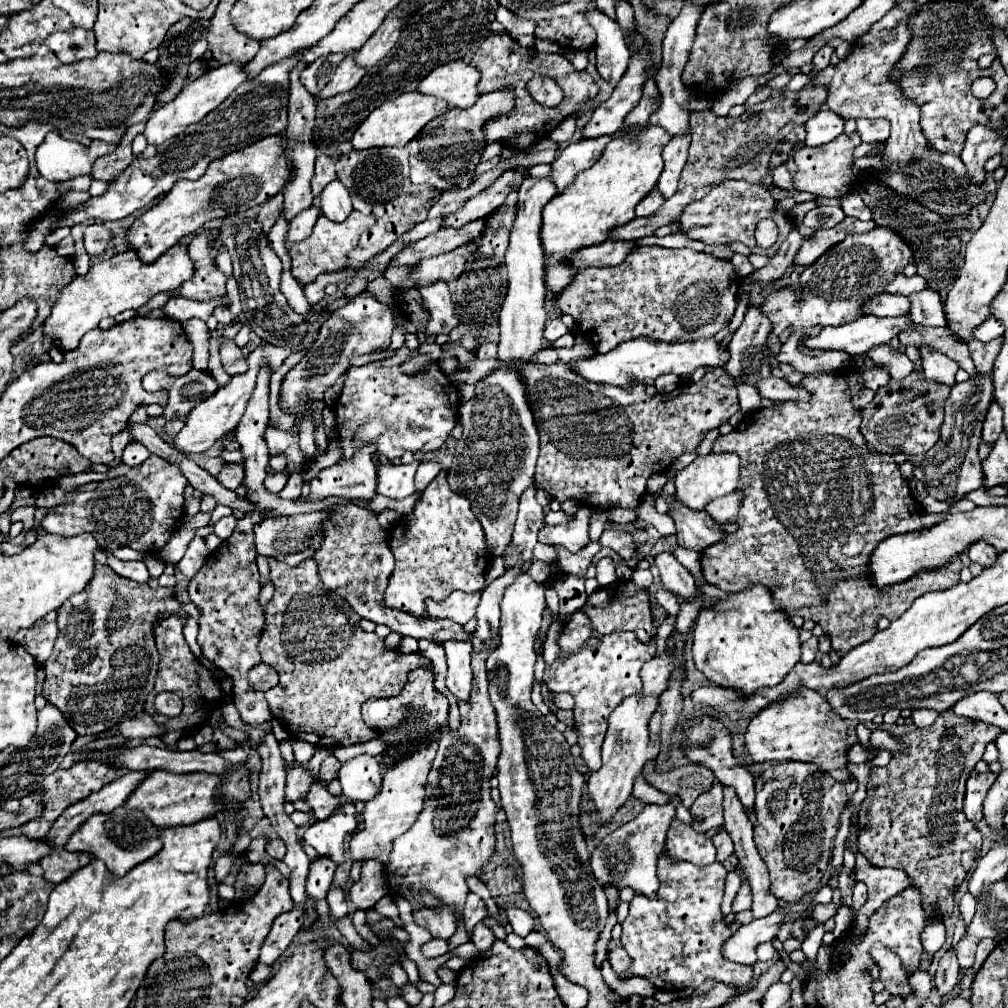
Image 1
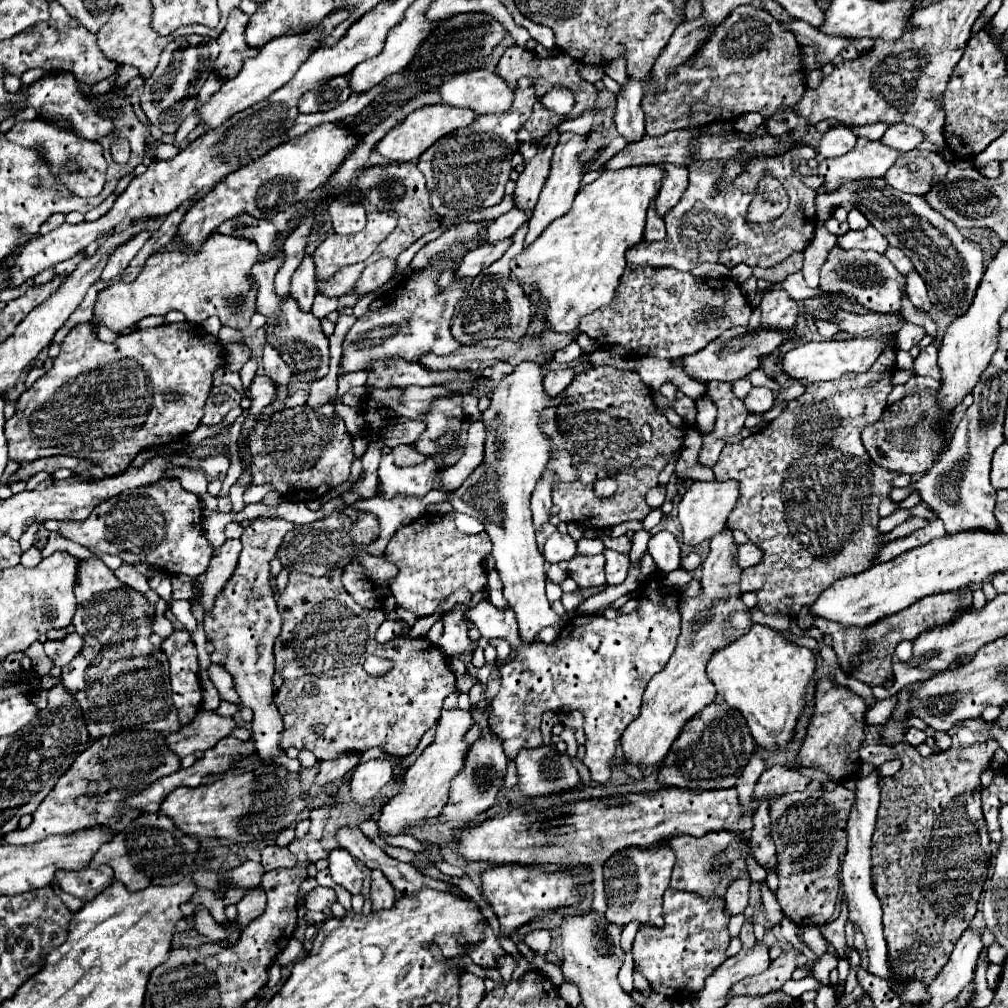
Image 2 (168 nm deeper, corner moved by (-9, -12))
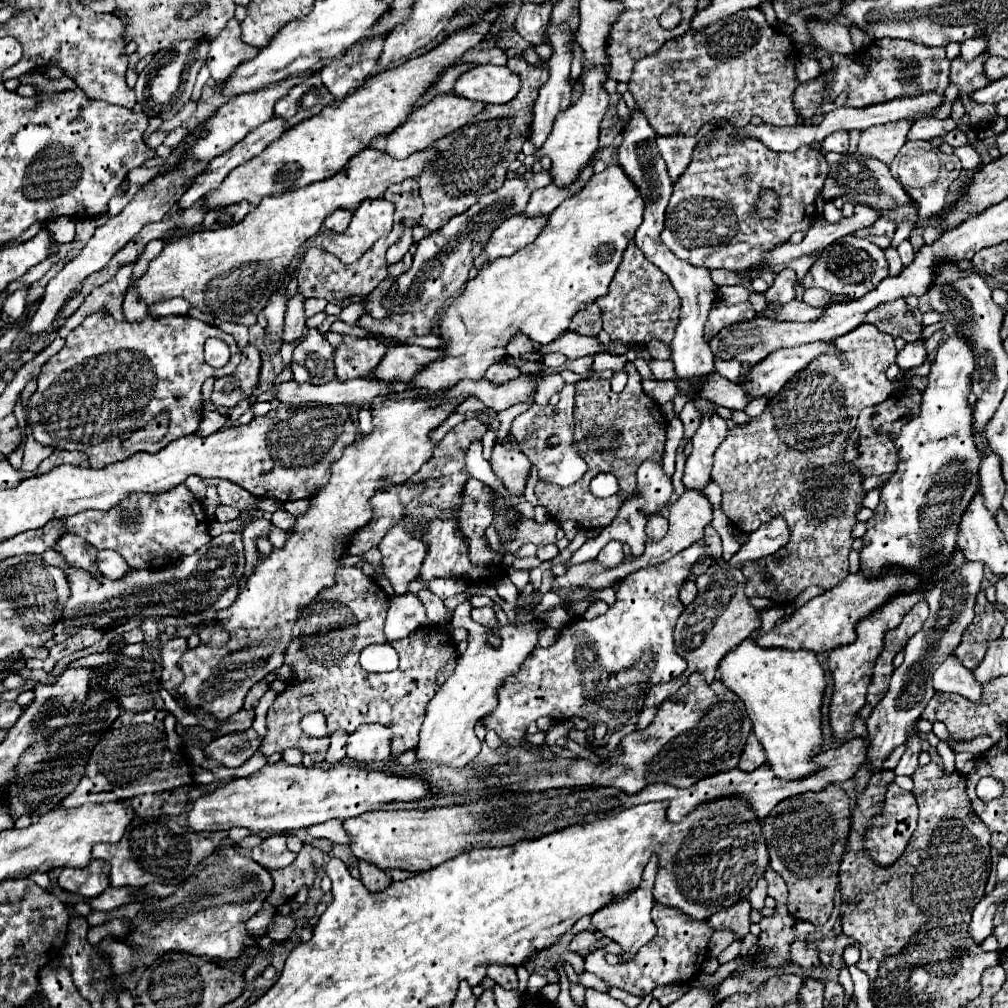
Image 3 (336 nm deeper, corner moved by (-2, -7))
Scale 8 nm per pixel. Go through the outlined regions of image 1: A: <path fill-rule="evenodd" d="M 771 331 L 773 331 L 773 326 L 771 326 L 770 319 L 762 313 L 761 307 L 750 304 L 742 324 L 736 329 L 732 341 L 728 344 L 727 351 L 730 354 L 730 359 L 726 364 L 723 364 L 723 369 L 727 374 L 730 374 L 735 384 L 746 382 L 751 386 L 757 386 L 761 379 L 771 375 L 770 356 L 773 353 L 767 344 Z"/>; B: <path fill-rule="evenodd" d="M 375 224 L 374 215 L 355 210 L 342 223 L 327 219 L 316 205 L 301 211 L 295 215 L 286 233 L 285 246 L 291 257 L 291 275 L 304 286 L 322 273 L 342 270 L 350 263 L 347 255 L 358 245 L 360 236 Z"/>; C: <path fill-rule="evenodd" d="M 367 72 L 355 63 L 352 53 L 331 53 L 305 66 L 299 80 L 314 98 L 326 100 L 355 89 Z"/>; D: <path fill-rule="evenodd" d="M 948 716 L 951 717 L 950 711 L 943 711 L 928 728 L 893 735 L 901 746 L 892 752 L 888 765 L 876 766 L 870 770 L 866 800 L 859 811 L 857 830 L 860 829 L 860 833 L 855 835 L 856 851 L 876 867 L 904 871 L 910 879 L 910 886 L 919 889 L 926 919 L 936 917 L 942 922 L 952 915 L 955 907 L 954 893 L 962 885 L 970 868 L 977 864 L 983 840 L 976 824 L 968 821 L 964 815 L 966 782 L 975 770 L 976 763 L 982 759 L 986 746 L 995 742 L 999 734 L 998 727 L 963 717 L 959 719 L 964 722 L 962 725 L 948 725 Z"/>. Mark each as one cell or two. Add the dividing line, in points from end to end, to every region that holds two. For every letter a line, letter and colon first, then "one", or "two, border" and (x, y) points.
A: one
B: two, border (321, 214), (315, 221), (309, 235), (303, 240), (295, 242), (289, 251)
C: two, border (345, 54), (337, 65), (332, 77), (316, 95), (317, 97)
D: one

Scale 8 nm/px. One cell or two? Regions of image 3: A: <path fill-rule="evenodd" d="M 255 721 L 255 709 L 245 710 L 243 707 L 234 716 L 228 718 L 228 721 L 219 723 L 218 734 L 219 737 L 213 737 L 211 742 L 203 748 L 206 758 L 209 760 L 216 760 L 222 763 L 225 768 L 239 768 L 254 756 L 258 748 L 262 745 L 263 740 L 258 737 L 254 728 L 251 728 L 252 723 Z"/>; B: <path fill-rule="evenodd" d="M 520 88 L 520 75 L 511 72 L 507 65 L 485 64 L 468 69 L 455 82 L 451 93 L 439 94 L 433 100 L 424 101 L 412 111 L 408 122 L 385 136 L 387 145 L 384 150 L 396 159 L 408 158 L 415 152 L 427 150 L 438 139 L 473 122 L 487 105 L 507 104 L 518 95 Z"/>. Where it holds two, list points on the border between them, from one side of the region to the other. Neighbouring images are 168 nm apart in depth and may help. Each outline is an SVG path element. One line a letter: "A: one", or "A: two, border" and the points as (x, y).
A: two, border (250, 728), (234, 731), (219, 735)
B: two, border (452, 92), (469, 99), (482, 100), (486, 105)

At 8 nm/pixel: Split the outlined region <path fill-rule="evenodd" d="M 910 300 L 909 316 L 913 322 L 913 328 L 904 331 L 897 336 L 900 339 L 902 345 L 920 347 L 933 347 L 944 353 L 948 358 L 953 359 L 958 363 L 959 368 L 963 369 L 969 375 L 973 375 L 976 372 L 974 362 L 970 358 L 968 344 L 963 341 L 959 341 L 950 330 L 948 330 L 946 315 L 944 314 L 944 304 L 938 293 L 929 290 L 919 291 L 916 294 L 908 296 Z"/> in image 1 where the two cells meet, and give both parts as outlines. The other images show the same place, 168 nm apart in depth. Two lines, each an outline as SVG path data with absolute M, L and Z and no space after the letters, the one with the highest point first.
M929 290L919 291L908 296L909 316L913 324L947 327L944 304L938 293Z
M913 324L913 328L897 335L902 345L920 347L933 347L944 353L948 358L958 363L959 368L969 375L976 372L974 362L970 358L968 344L959 341L948 327L934 327Z

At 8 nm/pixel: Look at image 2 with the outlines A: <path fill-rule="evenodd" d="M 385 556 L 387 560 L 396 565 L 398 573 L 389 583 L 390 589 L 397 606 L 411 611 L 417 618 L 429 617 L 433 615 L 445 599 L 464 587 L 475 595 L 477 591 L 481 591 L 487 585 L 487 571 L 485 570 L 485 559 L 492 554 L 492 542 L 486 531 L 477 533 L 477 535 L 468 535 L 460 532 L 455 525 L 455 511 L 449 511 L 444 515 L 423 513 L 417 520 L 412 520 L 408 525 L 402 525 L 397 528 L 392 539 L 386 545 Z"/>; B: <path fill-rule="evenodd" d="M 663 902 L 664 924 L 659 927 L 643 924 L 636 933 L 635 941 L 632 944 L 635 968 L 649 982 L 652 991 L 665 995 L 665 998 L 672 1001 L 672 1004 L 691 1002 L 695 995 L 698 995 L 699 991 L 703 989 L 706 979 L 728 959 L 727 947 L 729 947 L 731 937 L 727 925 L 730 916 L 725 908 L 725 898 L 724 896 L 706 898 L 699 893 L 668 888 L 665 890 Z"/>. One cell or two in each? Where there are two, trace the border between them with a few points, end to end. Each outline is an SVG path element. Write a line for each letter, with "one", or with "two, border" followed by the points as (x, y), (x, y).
A: one
B: one

